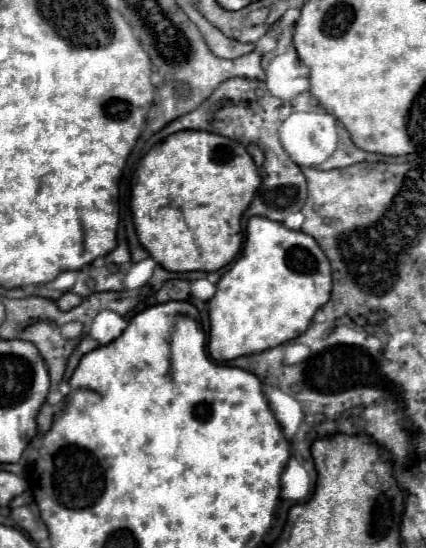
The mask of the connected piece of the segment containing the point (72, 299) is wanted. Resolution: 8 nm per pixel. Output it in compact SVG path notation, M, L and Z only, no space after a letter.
M65 292L65 294L57 300L57 306L59 306L61 310L71 310L71 308L75 308L79 302L81 302L81 296L77 296L77 294L73 294L73 292Z

